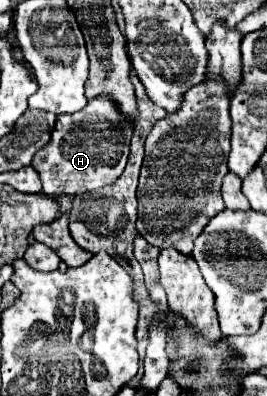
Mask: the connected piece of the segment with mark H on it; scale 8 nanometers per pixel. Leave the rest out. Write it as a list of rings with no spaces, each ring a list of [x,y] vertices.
[[[103,95],[91,99],[73,115],[59,115],[53,135],[33,157],[33,167],[43,181],[47,195],[81,195],[115,183],[127,163],[133,123],[119,115],[115,105]]]

